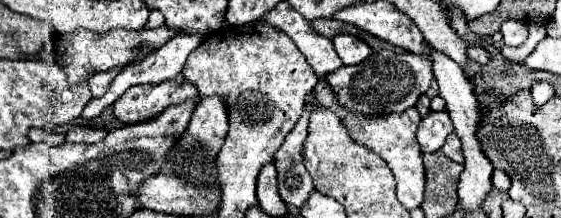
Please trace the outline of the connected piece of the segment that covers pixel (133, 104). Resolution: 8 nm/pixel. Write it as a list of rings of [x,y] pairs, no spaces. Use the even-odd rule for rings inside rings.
[[[178,74],[176,78],[162,84],[132,86],[114,102],[114,116],[126,124],[144,122],[166,110],[166,106],[178,104],[180,100],[192,96],[198,96],[196,86]]]

